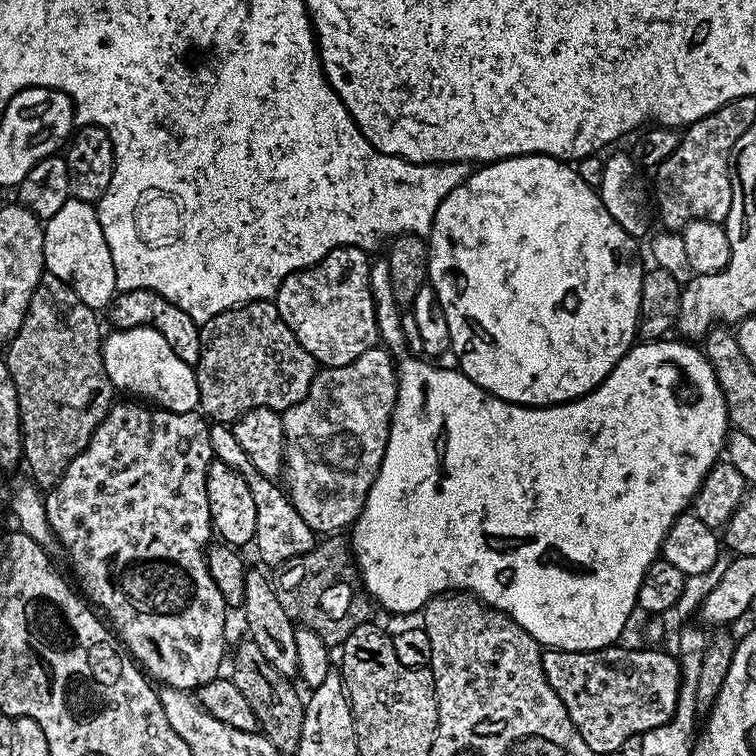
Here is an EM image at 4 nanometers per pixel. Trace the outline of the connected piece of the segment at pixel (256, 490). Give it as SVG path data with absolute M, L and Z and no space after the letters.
M212 424L208 429L208 437L212 443L213 457L228 464L234 471L238 471L250 487L257 515L253 543L259 558L270 568L276 568L292 557L304 556L312 552L318 543L316 533L298 514L285 489L281 485L279 487L276 484L278 482L271 477L264 476L254 466L249 455L242 450L241 443L237 441L231 427L226 424Z

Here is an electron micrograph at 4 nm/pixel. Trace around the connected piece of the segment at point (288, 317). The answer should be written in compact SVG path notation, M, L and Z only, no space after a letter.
M354 246L335 248L317 264L291 272L276 291L274 303L278 314L284 319L286 326L294 330L298 342L306 346L306 350L310 350L317 365L341 368L354 362L354 358L366 354L366 350L377 347L380 331L376 325L376 303L372 297L372 273L368 256L365 249Z

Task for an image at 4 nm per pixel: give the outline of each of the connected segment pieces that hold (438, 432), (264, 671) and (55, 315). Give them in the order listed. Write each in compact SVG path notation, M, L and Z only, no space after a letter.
M665 338L663 340L633 343L624 357L614 366L612 373L593 392L588 392L578 400L568 400L564 404L549 404L547 406L512 404L509 400L503 400L497 396L490 395L489 392L483 392L470 377L465 376L463 372L455 367L452 367L453 369L439 368L436 365L439 363L429 362L419 355L405 355L405 360L401 359L399 361L396 374L396 408L392 412L392 425L388 435L386 454L382 458L382 466L378 470L378 474L368 491L368 501L364 503L360 516L350 528L350 533L352 532L352 536L350 535L350 547L353 556L356 558L356 566L360 569L360 581L364 583L364 589L368 591L368 595L372 597L373 601L379 607L381 604L388 612L397 612L398 615L404 616L407 612L419 613L431 602L434 596L443 596L446 592L454 591L467 592L470 596L476 596L482 603L488 604L492 608L497 608L500 612L505 612L510 618L514 618L514 622L518 622L518 626L522 626L522 630L526 630L526 634L534 637L545 649L558 652L599 652L601 648L613 647L619 641L616 639L623 634L624 627L627 626L628 619L632 616L632 611L634 613L637 611L638 586L642 586L642 578L646 574L646 570L661 555L664 539L672 523L691 505L692 499L694 499L696 492L706 478L706 474L721 459L730 431L727 404L724 401L722 390L716 381L715 370L712 368L711 362L695 343L685 342L680 338L672 339Z
M244 638L244 641L236 648L236 661L232 664L230 679L243 697L250 702L259 724L259 731L269 740L273 746L282 754L295 753L298 742L302 738L302 718L304 717L305 701L300 700L296 693L293 681L287 676L278 674L270 662L266 662L262 650L251 638Z
M45 274L40 277L40 284L34 290L34 294L30 298L30 306L26 318L22 322L22 328L18 330L18 334L7 341L6 359L8 369L10 370L10 378L14 378L14 386L18 390L18 406L20 407L20 421L22 422L22 438L24 439L24 458L23 463L28 464L28 468L32 471L30 476L31 483L35 484L41 490L50 490L55 486L56 481L63 476L68 463L82 451L90 442L90 438L94 434L94 430L106 418L106 414L112 409L114 403L114 389L110 378L106 374L106 366L104 365L104 345L102 343L102 331L100 332L100 324L96 321L97 313L92 311L90 306L86 306L78 294L75 293L66 281L59 280L58 277Z

